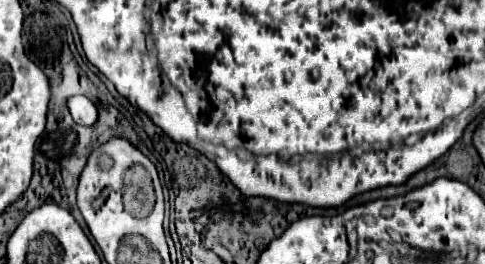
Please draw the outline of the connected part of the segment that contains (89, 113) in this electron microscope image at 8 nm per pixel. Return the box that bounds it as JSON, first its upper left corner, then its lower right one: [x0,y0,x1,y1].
[68,95,98,125]

